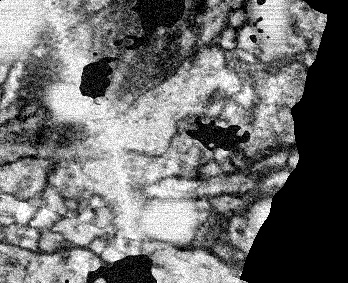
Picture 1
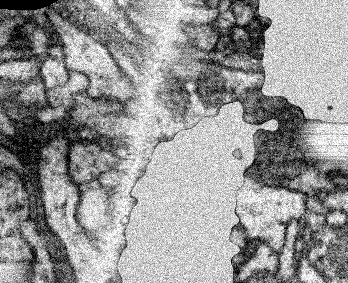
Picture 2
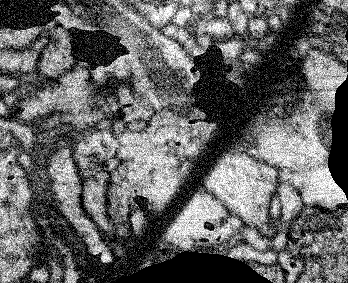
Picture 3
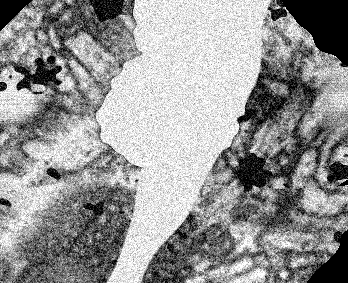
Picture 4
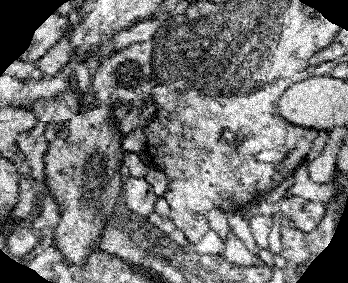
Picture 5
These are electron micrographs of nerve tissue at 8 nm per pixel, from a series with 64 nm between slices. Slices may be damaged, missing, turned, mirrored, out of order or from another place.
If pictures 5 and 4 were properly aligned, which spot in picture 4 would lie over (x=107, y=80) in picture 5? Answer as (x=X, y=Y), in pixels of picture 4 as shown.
(x=235, y=240)

